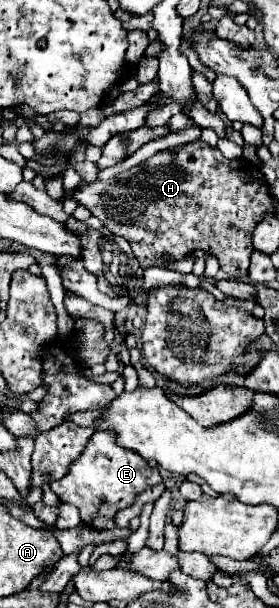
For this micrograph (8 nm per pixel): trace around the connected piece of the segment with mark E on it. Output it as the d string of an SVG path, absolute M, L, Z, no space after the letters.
M96 430L90 438L90 444L86 444L82 456L72 464L70 472L62 480L54 480L50 486L62 502L72 504L80 510L80 518L84 524L96 530L110 530L114 528L112 518L120 508L132 506L142 490L160 482L160 472L152 468L146 460L142 460L136 452L120 448L112 432Z

